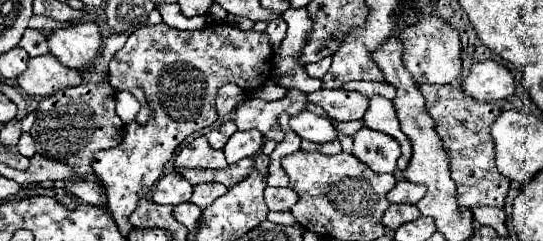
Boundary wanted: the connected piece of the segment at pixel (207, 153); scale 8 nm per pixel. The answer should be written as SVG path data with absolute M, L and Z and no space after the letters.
M197 137L181 149L175 157L175 167L203 167L203 169L223 169L227 165L223 151L211 149L207 137Z

